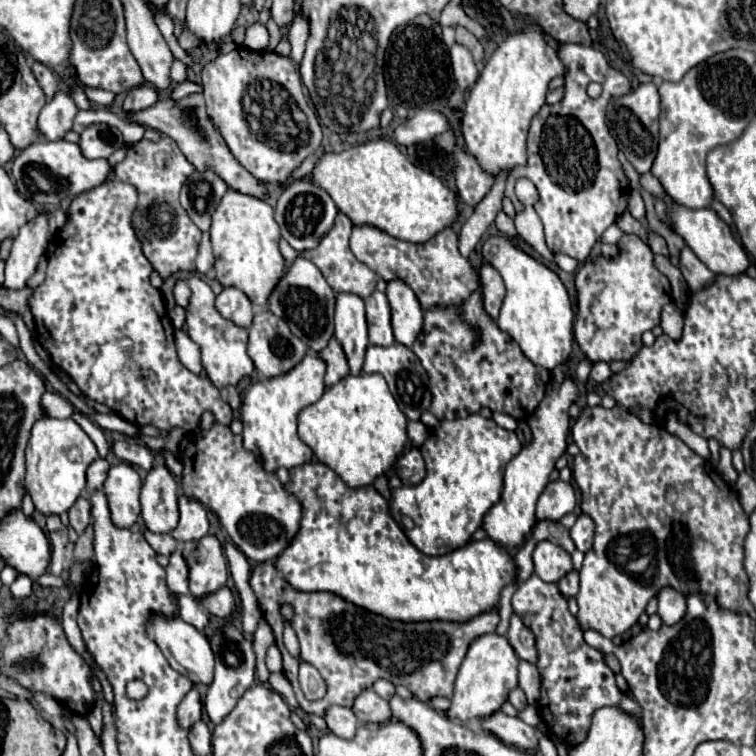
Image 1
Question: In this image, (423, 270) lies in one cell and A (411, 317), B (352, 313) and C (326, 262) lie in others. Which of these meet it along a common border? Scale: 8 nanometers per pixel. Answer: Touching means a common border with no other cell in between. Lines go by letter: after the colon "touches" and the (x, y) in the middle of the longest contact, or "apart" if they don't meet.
A: touches (411, 291)
B: apart
C: touches (357, 258)

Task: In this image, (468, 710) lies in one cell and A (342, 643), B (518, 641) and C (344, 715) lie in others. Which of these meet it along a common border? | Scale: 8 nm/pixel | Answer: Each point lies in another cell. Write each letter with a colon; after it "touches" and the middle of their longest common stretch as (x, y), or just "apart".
A: touches (463, 660)
B: touches (511, 647)
C: apart

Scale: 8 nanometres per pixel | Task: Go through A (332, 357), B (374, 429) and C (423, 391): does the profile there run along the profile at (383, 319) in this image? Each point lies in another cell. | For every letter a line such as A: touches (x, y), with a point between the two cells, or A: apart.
A: apart
B: apart
C: touches (382, 345)

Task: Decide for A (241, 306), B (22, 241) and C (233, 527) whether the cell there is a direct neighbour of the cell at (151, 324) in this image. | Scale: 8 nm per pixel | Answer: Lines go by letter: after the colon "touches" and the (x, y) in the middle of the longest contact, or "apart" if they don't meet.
A: apart
B: touches (47, 244)
C: touches (222, 424)

